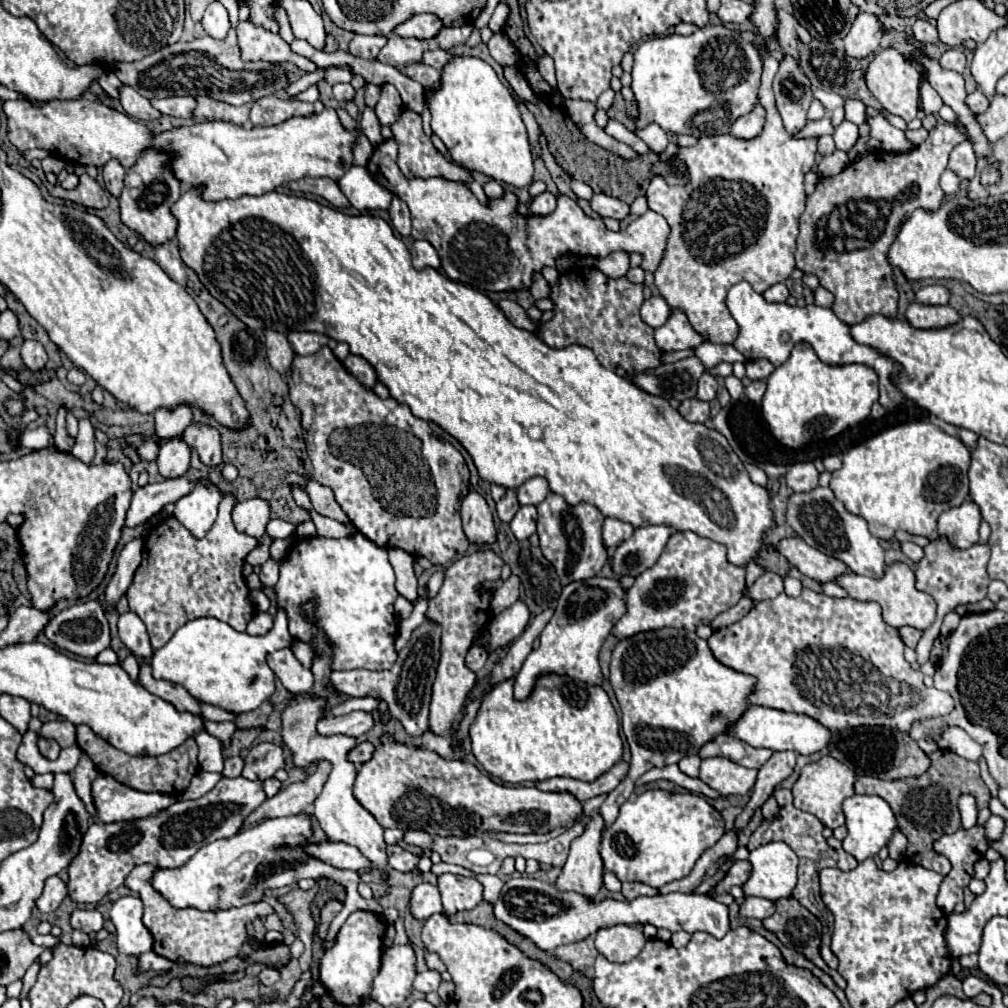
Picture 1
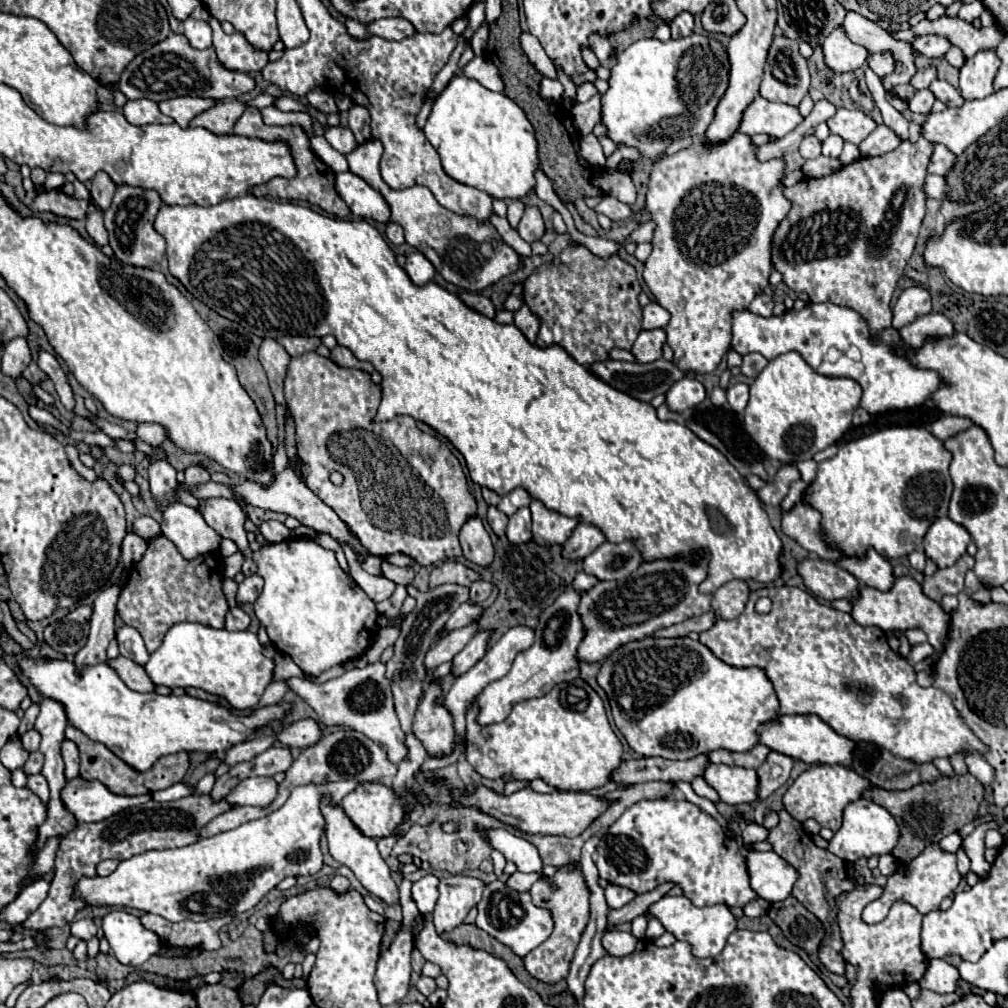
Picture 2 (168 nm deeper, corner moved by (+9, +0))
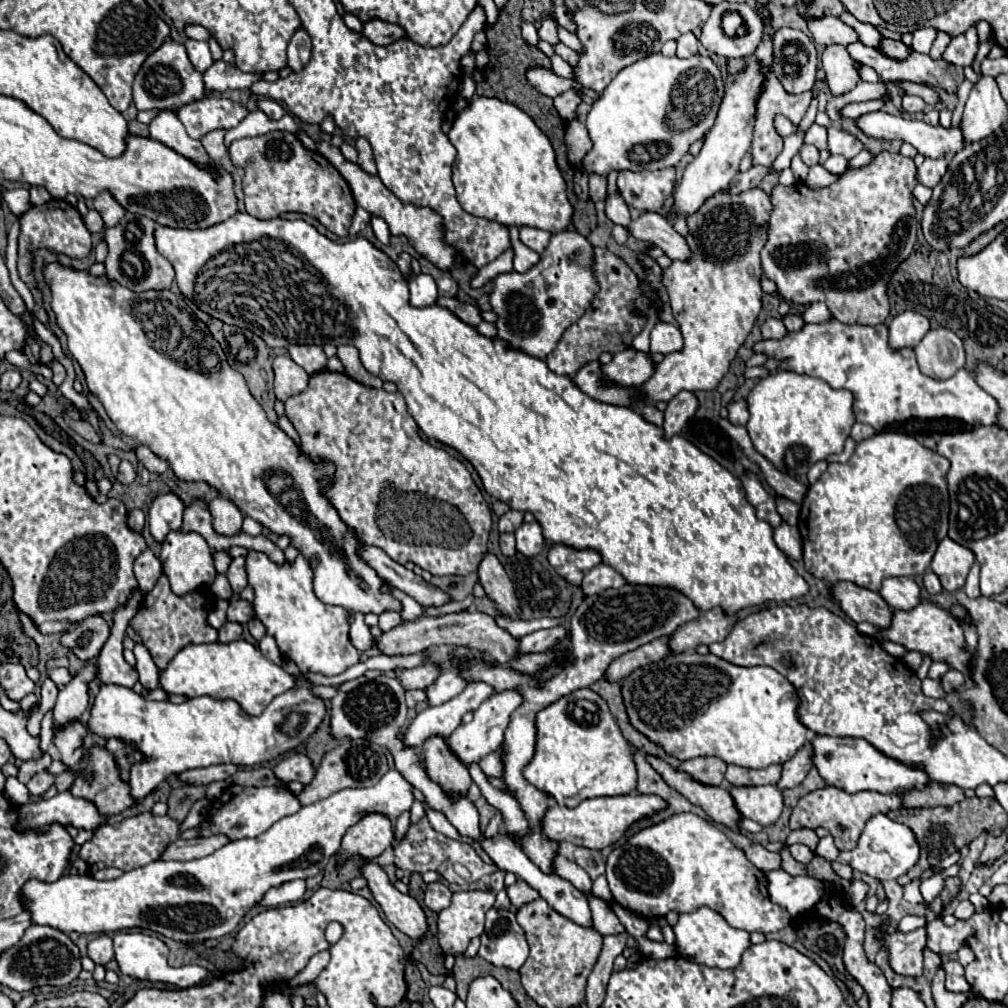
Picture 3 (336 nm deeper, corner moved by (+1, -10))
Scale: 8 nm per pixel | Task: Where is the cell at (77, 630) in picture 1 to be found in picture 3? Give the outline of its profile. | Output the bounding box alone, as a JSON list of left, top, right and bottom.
[61,615,111,661]

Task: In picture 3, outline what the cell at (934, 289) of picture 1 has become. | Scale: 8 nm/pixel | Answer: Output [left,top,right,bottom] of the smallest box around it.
[889,311,929,349]

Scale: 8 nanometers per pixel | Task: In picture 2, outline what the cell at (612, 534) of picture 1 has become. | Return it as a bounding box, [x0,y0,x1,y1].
[563,523,607,559]

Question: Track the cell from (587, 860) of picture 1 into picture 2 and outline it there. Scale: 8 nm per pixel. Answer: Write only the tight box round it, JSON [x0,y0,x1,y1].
[525,863,589,983]

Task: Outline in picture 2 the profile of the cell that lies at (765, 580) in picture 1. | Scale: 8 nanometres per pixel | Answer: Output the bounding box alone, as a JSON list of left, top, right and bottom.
[711,579,751,619]

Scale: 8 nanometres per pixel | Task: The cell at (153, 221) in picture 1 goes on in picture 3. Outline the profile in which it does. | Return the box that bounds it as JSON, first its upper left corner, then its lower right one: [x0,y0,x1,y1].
[105,213,175,293]

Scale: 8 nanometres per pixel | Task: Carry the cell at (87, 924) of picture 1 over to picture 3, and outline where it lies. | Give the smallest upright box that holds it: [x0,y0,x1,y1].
[89,935,113,965]

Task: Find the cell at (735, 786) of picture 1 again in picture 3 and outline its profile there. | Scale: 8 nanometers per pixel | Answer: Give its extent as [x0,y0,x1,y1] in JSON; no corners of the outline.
[729,785,783,827]

